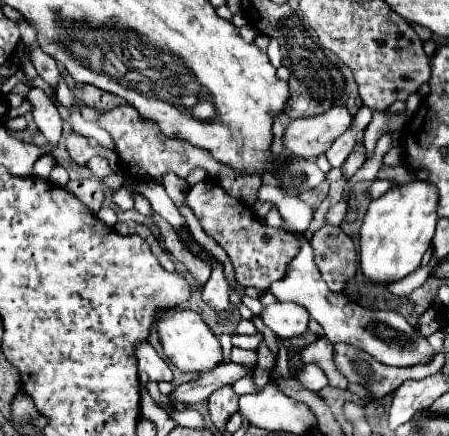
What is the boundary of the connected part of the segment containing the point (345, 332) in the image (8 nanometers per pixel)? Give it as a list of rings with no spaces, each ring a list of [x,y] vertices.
[[[293,232],[293,236],[299,240],[301,250],[299,254],[291,260],[287,266],[287,272],[281,280],[271,284],[269,292],[279,300],[279,302],[291,302],[291,304],[301,304],[307,308],[309,316],[317,320],[325,332],[325,336],[335,344],[335,342],[347,342],[355,344],[359,350],[367,352],[373,356],[377,362],[387,364],[387,366],[413,366],[413,364],[425,364],[433,350],[427,344],[425,336],[419,336],[415,328],[397,312],[383,312],[383,310],[367,310],[359,306],[357,302],[351,302],[343,292],[331,292],[327,288],[327,282],[323,276],[319,276],[319,268],[315,264],[313,248],[305,234]]]

